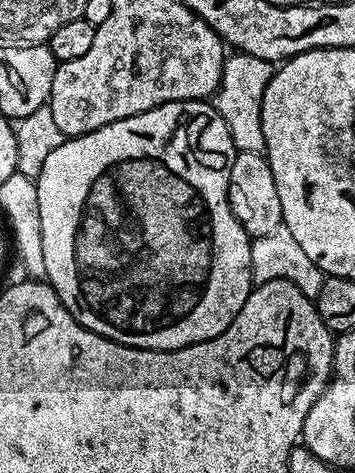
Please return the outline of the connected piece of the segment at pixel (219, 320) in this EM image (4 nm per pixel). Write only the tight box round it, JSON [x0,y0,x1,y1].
[35,100,253,352]

